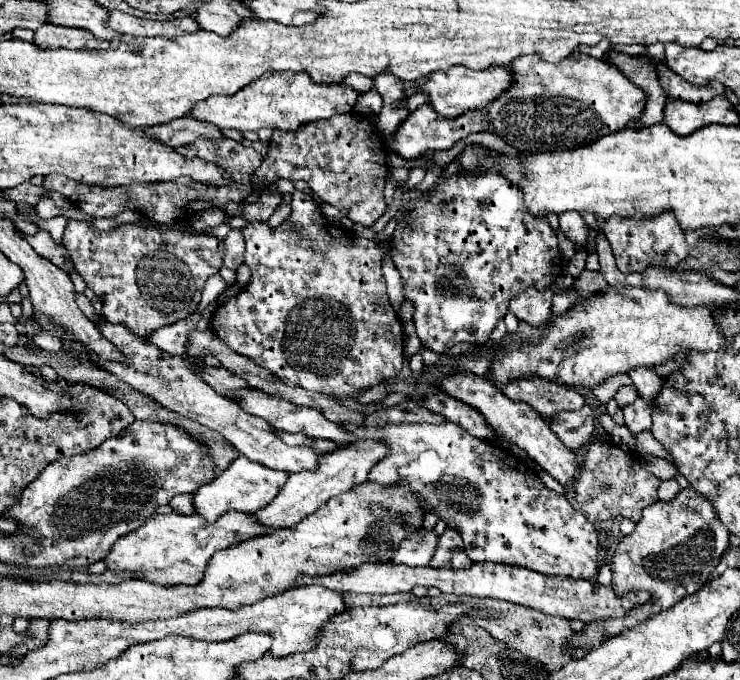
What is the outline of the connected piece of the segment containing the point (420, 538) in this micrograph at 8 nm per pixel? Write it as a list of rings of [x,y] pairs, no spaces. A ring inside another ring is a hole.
[[[430,530],[426,534],[418,534],[414,538],[402,540],[394,554],[394,564],[406,566],[428,566],[438,546],[438,536]]]

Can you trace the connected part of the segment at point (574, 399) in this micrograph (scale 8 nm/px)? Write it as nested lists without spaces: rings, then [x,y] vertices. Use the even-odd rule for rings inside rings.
[[[538,376],[518,378],[498,388],[510,400],[528,402],[542,418],[552,418],[562,410],[580,410],[584,406],[584,398],[576,390]]]

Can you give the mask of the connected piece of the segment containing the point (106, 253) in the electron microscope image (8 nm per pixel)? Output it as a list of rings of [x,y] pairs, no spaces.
[[[68,222],[62,242],[86,286],[102,298],[102,316],[110,324],[124,324],[138,336],[174,324],[198,308],[208,276],[222,268],[222,240],[210,234],[180,232],[176,224],[150,228],[122,224],[102,232],[84,222]]]

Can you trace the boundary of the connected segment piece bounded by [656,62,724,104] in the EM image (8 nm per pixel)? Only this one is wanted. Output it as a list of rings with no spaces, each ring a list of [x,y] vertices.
[[[656,64],[656,74],[660,84],[664,86],[664,92],[670,100],[684,100],[684,102],[694,102],[702,104],[712,100],[712,96],[724,94],[724,86],[720,82],[710,82],[706,86],[692,86],[690,82],[678,78],[672,70],[668,70],[666,64]]]

